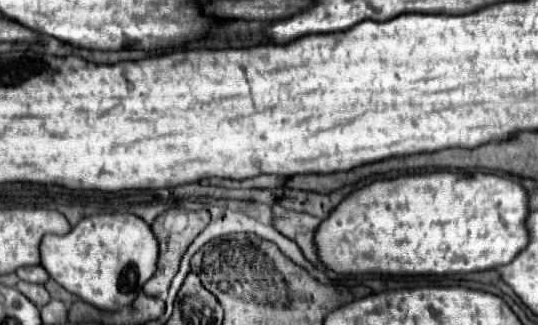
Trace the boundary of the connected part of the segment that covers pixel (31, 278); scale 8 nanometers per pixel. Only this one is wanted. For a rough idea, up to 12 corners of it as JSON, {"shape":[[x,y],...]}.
{"shape":[[41,265],[21,267],[19,279],[47,283],[49,273]]}

